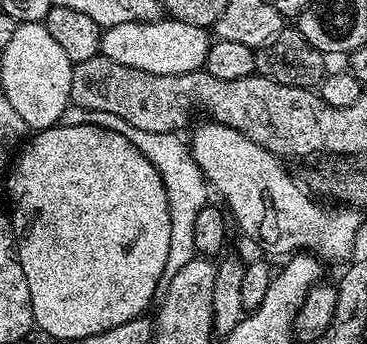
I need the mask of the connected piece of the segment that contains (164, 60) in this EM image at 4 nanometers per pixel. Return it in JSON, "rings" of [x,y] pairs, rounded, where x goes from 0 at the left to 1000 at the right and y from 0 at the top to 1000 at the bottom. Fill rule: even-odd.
{"rings":[[[463,55],[330,67],[319,78],[281,84],[278,99],[270,151],[278,163],[308,172],[308,183],[373,195],[373,206],[406,206],[417,218],[474,224],[545,209],[559,183],[559,160],[569,160],[578,122],[567,87],[526,78],[526,67],[493,67]]]}

